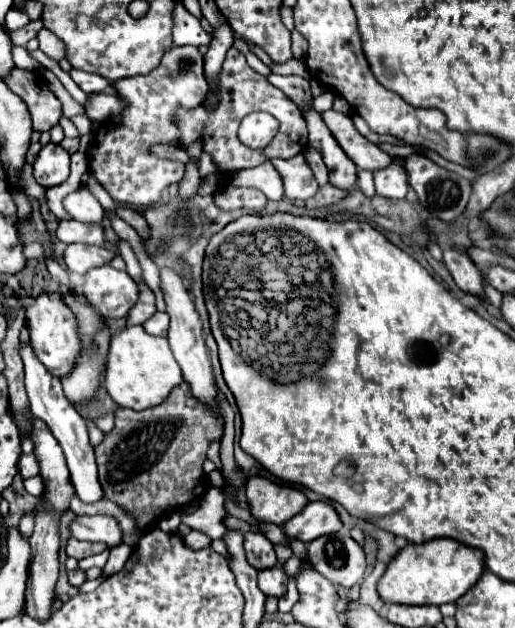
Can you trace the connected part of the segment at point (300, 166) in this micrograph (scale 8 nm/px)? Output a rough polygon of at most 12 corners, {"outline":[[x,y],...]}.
{"outline":[[303,154],[273,158],[285,196],[307,200],[319,184]]}

